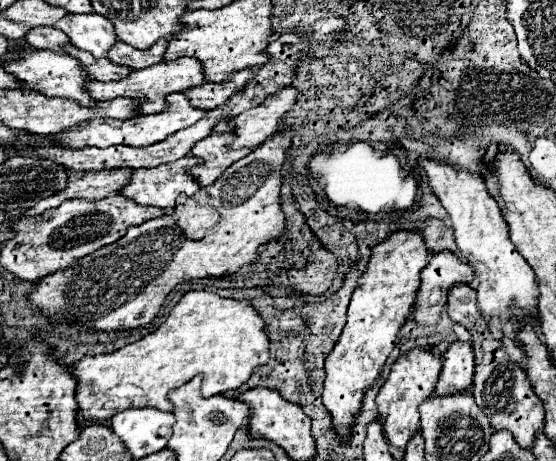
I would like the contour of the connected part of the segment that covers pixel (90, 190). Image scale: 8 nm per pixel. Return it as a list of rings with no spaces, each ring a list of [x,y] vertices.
[[[128,168],[120,170],[100,170],[100,172],[70,172],[68,184],[64,190],[56,192],[56,196],[40,200],[34,208],[30,208],[24,216],[38,216],[46,210],[58,208],[64,200],[72,198],[86,198],[86,200],[100,200],[106,196],[112,196],[124,188],[124,184],[130,178]]]

